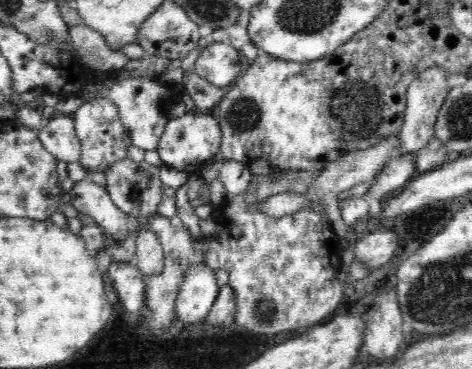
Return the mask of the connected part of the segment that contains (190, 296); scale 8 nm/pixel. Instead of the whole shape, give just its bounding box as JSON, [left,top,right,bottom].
[175,264,219,323]

